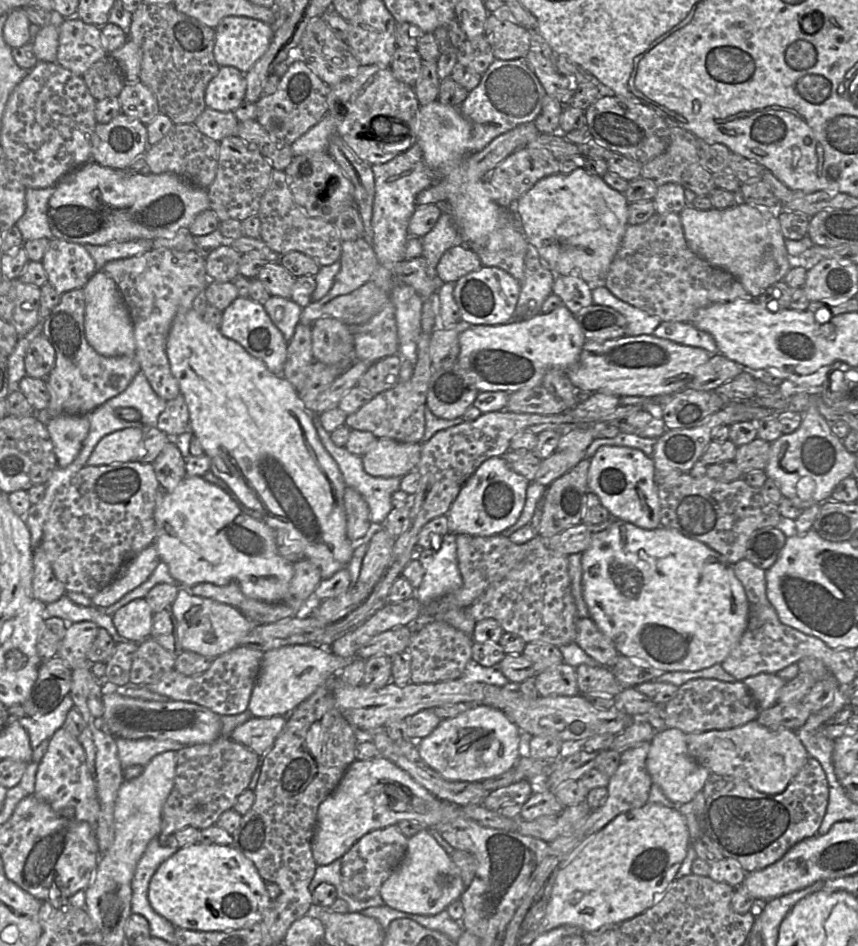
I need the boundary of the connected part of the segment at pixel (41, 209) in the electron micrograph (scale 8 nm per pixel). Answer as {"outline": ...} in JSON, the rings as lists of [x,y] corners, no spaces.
{"outline":[[[54,187],[26,189],[26,208],[16,226],[20,230],[23,240],[39,238],[53,239],[48,222],[48,202],[54,192]]]}

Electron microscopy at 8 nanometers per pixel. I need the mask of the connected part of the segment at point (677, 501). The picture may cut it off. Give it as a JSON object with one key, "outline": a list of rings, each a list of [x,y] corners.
{"outline":[[[655,470],[655,482],[660,500],[661,527],[674,529],[686,537],[705,543],[732,565],[744,558],[747,542],[754,531],[764,527],[777,527],[781,521],[778,505],[763,495],[762,488],[749,486],[743,478],[723,482],[707,475],[696,478],[677,470],[661,473]]]}

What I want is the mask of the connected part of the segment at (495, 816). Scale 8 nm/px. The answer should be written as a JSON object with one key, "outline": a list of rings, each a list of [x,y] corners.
{"outline":[[[381,755],[370,760],[354,760],[338,786],[319,805],[311,842],[312,855],[317,865],[328,865],[341,858],[356,841],[372,830],[402,820],[417,821],[431,828],[442,820],[464,814],[485,827],[516,831],[516,819],[488,810],[482,804],[459,806],[439,799]]]}

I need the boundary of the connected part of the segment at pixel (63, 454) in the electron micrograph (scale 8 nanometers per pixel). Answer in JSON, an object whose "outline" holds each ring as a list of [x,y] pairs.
{"outline":[[[60,415],[45,424],[53,444],[58,467],[66,467],[79,454],[88,435],[87,415]]]}

